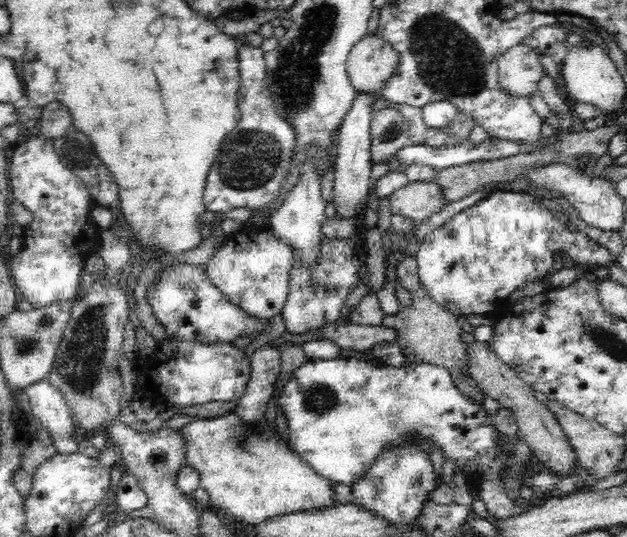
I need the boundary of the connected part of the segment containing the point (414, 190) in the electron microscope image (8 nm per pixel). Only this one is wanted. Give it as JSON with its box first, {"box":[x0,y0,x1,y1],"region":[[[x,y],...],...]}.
{"box":[388,180,449,222],"region":[[[434,180],[421,181],[421,183],[410,182],[405,187],[397,189],[388,199],[392,215],[403,215],[403,217],[420,220],[421,222],[427,221],[434,213],[441,211],[441,209],[449,204],[449,202],[445,202],[443,190],[441,190],[441,187]]]}

